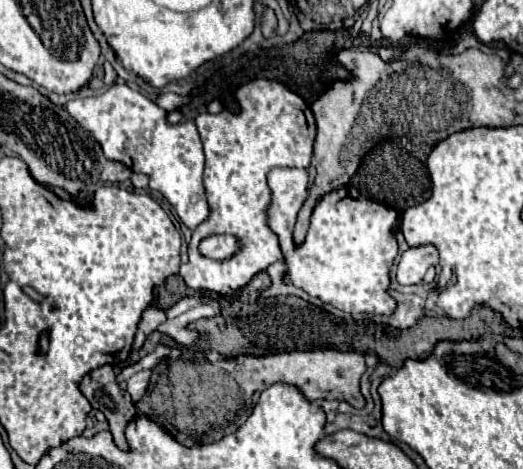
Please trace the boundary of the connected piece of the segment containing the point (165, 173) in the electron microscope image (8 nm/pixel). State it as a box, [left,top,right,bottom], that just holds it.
[63,85,209,229]

